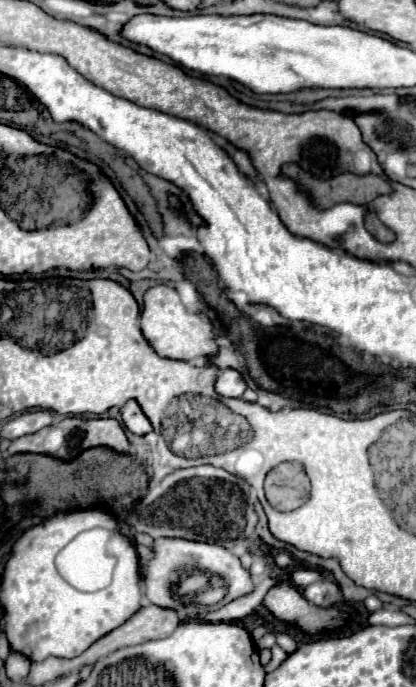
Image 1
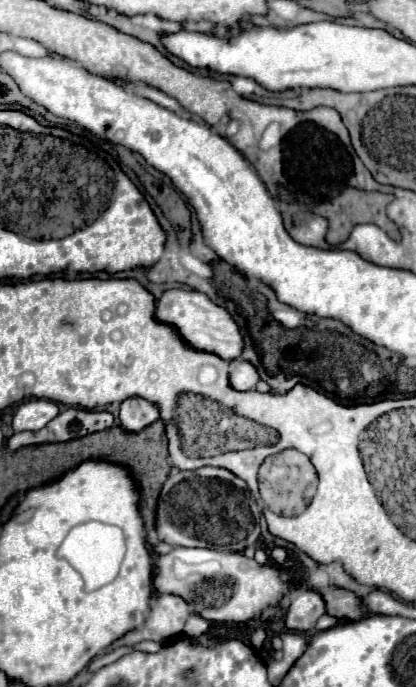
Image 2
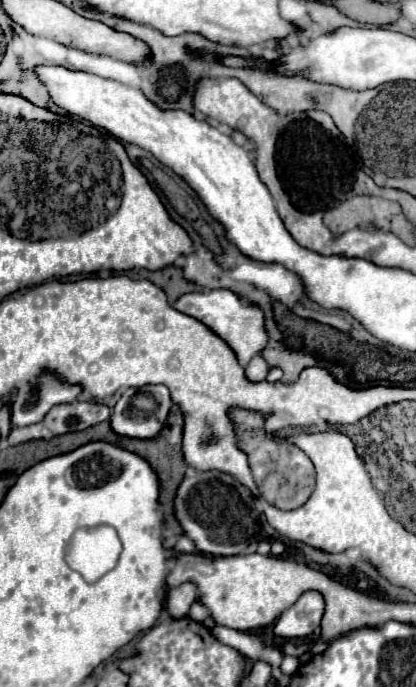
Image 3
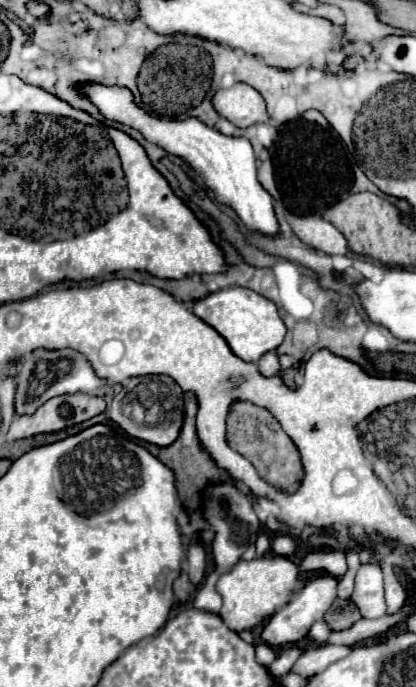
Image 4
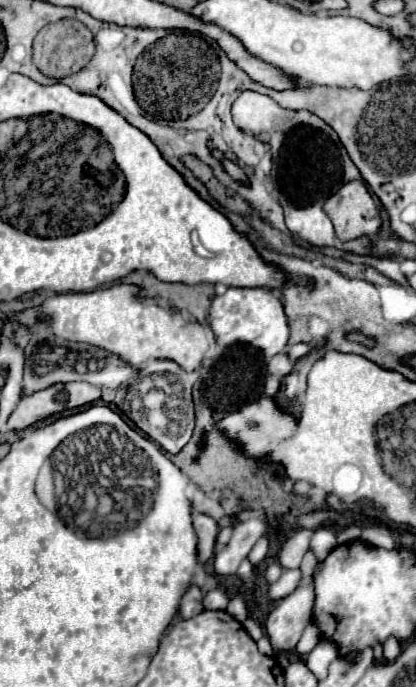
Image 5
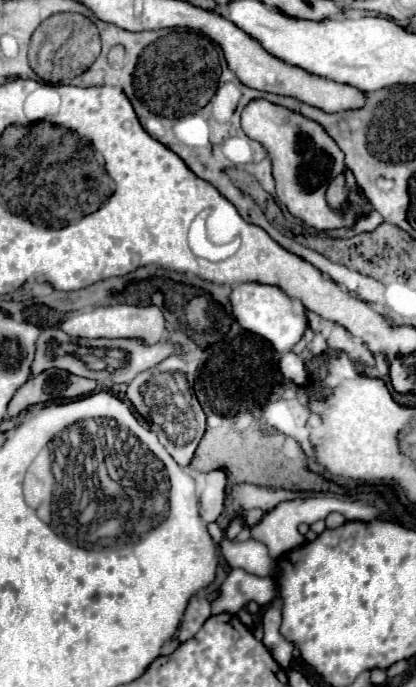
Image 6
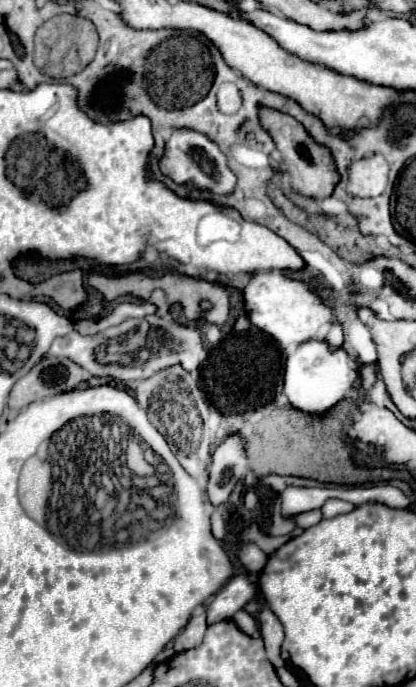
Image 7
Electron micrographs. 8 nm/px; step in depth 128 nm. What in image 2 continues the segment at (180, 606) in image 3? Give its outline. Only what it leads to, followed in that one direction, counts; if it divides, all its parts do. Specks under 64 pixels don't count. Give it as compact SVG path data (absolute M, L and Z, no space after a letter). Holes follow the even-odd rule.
M162 594L152 600L150 614L142 628L136 628L132 632L126 632L116 644L112 644L108 650L118 646L134 646L142 640L154 640L154 642L166 642L178 634L184 632L184 624L190 616L190 606L180 596Z

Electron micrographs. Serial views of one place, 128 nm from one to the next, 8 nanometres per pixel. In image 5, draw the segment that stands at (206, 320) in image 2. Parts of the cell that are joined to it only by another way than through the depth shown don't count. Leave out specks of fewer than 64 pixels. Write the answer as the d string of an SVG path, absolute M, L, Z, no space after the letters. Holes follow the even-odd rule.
M228 288L222 296L216 296L212 300L208 312L208 326L216 338L216 345L212 347L215 348L212 352L214 358L223 356L228 348L234 346L234 342L252 344L264 354L264 358L272 358L274 354L284 350L290 336L282 302L266 288Z

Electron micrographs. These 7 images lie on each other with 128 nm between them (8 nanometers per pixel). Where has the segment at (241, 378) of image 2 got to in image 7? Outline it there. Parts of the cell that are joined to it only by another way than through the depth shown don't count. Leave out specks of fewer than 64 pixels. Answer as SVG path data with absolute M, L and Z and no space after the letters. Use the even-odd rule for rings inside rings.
M312 340L296 348L286 360L284 394L290 404L306 414L324 414L334 408L342 398L348 398L358 386L358 364L340 348L336 352L326 350L324 342Z

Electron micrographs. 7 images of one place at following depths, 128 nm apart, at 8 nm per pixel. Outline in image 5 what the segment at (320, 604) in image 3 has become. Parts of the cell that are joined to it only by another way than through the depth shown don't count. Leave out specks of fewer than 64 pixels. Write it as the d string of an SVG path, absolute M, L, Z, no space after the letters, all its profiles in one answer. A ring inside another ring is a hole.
M308 550L302 564L300 588L276 602L276 608L266 618L266 634L276 652L296 648L306 624L312 622L314 610L314 554Z

